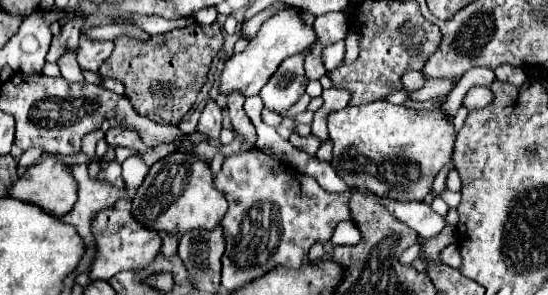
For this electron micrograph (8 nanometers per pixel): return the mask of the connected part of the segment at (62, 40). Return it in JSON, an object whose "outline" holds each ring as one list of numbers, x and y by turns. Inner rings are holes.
{"outline":[[73,18,73,20,63,24,61,34,53,36,53,40,51,40,51,48,47,52,47,62,59,62,59,58,65,52,75,52,77,50,79,34,81,34,83,24,85,24,85,18]]}

